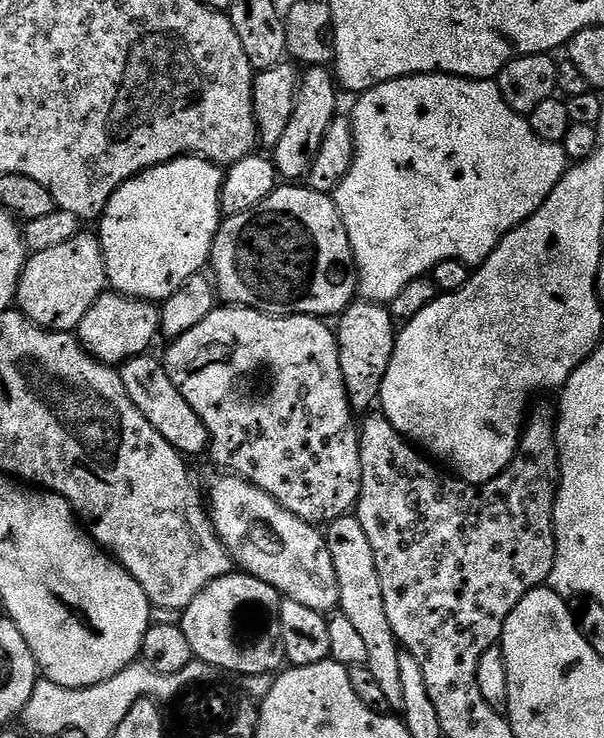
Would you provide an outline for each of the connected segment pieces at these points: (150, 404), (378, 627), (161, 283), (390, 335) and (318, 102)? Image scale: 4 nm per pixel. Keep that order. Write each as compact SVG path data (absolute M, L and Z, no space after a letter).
M152 354L136 356L119 365L118 371L122 386L126 386L126 394L130 394L130 402L138 406L138 414L142 414L142 418L146 418L146 422L150 422L150 426L154 426L154 430L158 430L158 434L162 434L162 438L174 446L174 450L178 450L185 458L200 456L204 451L209 451L206 426L198 414L194 414L194 408L186 402L186 398L182 398L178 386L170 382L163 363L157 357L155 360Z
M355 514L340 516L333 524L327 525L326 539L330 558L334 558L334 574L338 574L338 590L340 591L339 615L345 616L360 633L366 646L366 658L370 674L378 682L378 687L386 693L386 702L393 713L404 711L402 702L402 674L398 671L398 658L401 654L400 643L396 641L394 630L390 630L390 618L386 618L386 606L382 602L382 586L378 582L378 566L374 562L374 549L366 539L366 530L362 530L362 522Z
M193 154L148 168L130 178L121 188L116 188L98 221L109 285L124 296L163 302L169 300L190 277L197 275L203 269L200 267L209 263L212 243L222 223L220 191L223 181L221 165L211 164Z
M363 298L349 304L347 310L340 313L338 323L340 325L335 325L334 331L348 401L353 409L371 409L380 398L382 382L394 354L398 325L390 318L385 305L374 304Z
M308 66L303 69L298 80L296 90L296 105L290 123L282 138L278 138L278 146L271 149L270 159L276 164L276 171L285 181L300 182L307 177L312 168L314 158L326 138L326 130L330 128L330 122L338 115L336 108L336 92L338 85L333 73L324 66Z

